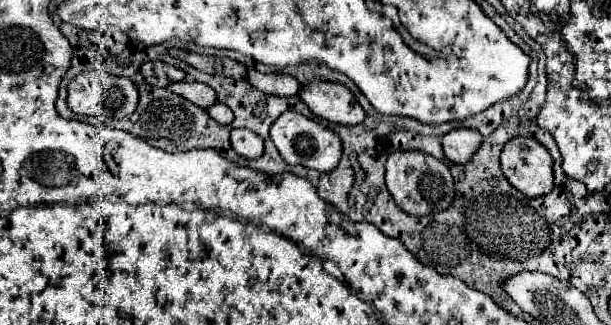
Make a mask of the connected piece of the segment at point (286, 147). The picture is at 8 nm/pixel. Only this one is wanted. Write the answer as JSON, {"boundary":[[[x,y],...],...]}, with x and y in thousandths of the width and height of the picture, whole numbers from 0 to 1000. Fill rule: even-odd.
{"boundary":[[[471,338],[455,357],[455,369],[445,382],[442,418],[445,418],[445,437],[455,455],[458,480],[471,505],[491,505],[498,517],[511,517],[520,529],[540,529],[553,511],[553,498],[560,486],[560,443],[556,443],[553,412],[547,412],[543,400],[530,394],[527,382],[520,382],[481,338]]]}

